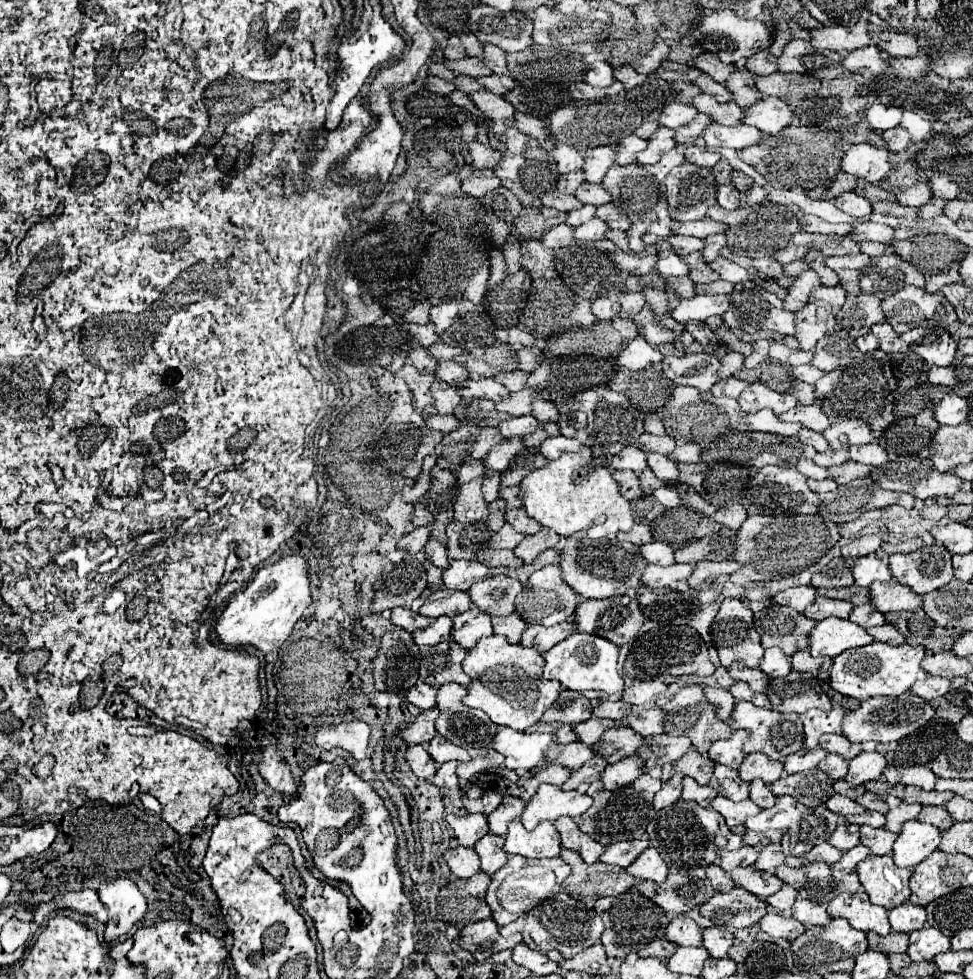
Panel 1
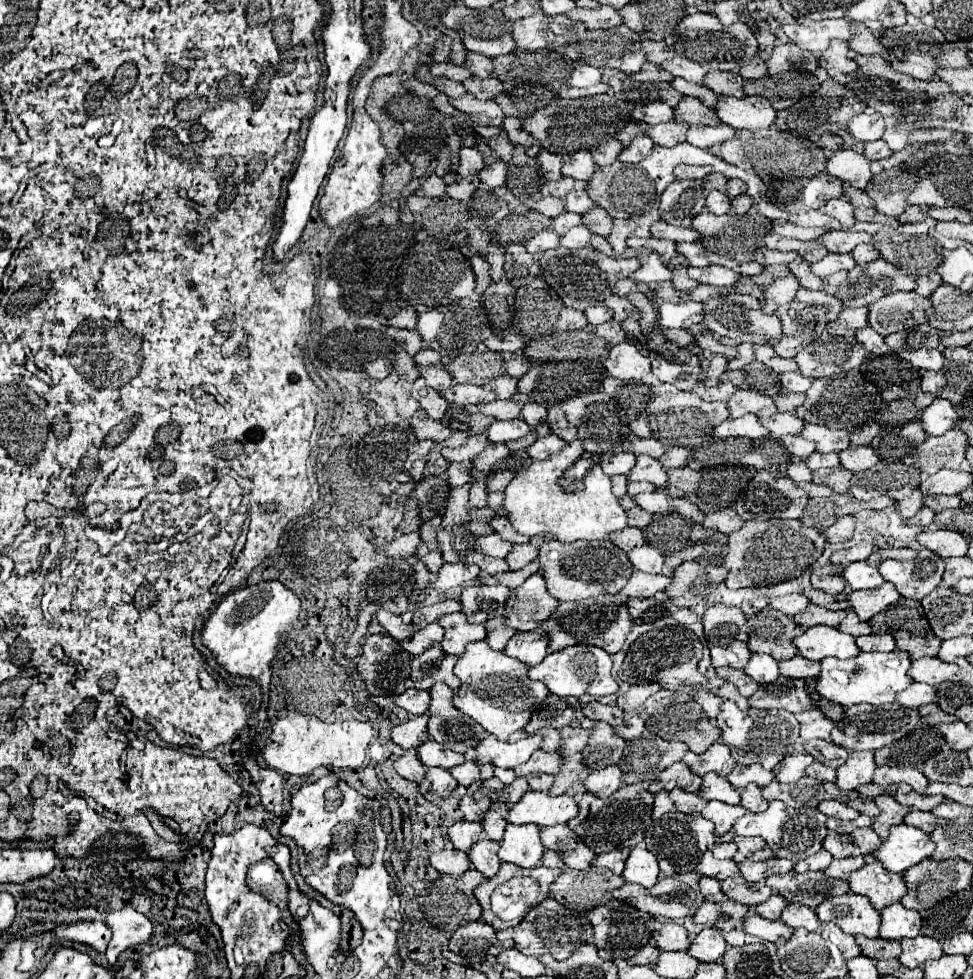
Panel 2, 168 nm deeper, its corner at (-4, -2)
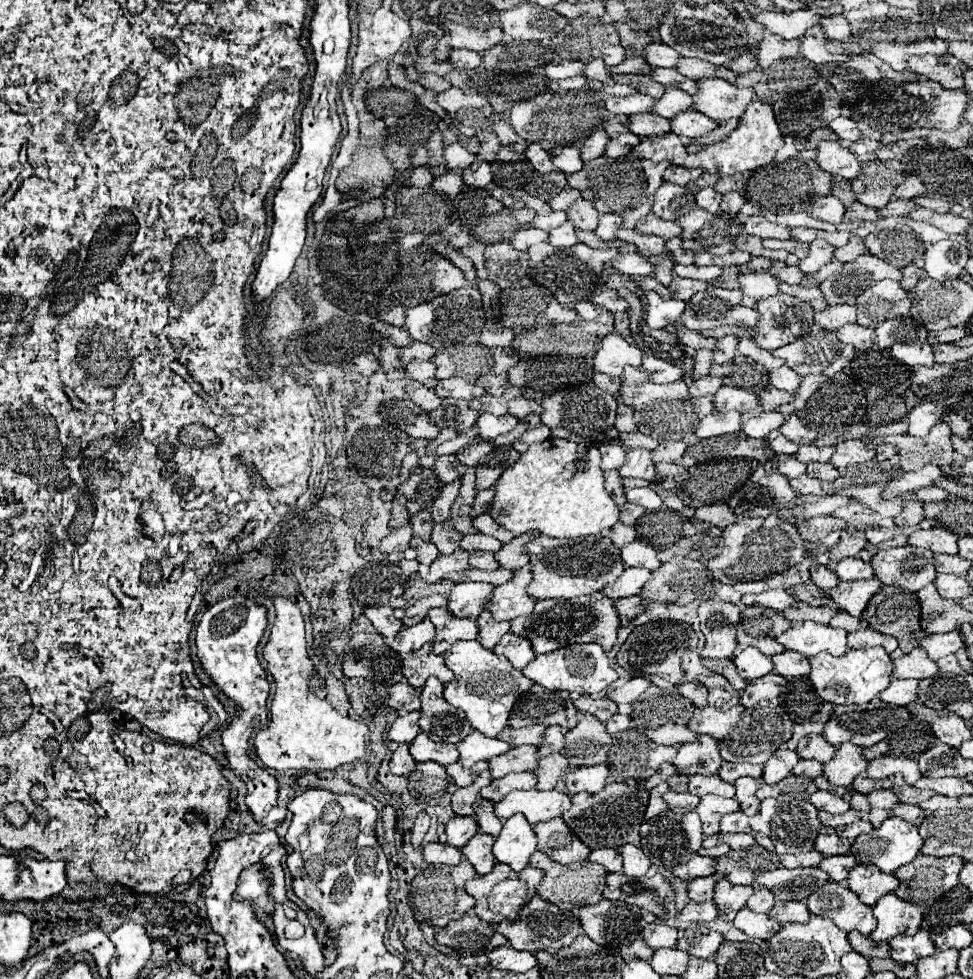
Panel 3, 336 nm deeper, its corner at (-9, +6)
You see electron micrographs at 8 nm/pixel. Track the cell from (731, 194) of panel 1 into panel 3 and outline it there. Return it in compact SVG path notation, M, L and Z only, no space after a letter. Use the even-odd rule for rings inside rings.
M703 188L695 194L695 202L699 204L699 208L705 208L709 210L711 214L717 214L719 212L719 204L723 200L723 194L719 194L715 188Z

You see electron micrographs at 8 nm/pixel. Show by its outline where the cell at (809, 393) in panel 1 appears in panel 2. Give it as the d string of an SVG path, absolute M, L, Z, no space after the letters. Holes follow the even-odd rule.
M780 390L778 396L774 396L774 404L778 412L794 412L804 402L804 394L794 394L788 390Z

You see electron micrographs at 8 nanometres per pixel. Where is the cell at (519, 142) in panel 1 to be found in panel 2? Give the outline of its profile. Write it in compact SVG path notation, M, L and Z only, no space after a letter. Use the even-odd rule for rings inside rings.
M500 132L496 138L492 138L492 140L486 140L486 144L498 154L498 158L502 160L502 162L508 162L510 160L510 156L512 156L512 150L514 150L514 146L508 142L508 136L506 136L506 132Z

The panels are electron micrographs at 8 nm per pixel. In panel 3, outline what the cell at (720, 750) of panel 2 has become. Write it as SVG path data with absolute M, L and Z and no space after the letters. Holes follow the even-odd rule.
M699 736L691 744L681 744L673 764L677 772L687 776L717 774L723 766L723 758L719 754L719 740L711 736Z

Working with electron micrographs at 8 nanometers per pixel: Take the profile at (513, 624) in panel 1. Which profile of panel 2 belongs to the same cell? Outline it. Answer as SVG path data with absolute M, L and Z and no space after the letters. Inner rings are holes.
M490 618L484 622L486 626L486 642L492 650L504 650L506 642L516 634L516 630L504 626L504 618Z

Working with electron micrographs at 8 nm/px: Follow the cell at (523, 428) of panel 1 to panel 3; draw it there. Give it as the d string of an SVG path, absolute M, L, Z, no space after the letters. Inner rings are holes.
M481 414L477 420L477 428L479 428L479 436L483 440L495 440L497 436L511 432L515 426L519 424L519 420L511 414L505 416L493 416L493 414Z

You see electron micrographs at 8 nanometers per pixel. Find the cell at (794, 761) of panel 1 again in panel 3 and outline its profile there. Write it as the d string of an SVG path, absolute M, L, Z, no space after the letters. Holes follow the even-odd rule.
M777 750L773 758L765 764L763 782L777 784L777 780L783 780L785 776L793 774L793 766L799 762L799 754L795 750Z

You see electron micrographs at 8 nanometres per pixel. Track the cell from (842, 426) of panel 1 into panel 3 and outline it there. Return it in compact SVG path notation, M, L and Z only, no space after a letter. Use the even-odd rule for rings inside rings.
M791 414L791 416L787 418L787 422L779 428L779 432L781 432L783 436L787 436L789 440L797 442L797 444L813 444L813 442L817 440L817 436L819 436L817 430L807 428L807 426L801 422L801 418L797 418L795 414Z

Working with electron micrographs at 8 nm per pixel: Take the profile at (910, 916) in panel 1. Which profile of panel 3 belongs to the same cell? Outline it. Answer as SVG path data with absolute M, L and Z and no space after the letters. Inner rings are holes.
M895 894L879 898L873 906L873 914L877 918L877 928L871 932L871 938L877 942L891 940L897 934L913 936L921 928L921 910Z

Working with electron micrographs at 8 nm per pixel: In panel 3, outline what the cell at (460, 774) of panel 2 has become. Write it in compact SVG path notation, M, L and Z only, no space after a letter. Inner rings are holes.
M459 762L447 766L445 770L447 770L447 774L455 780L457 786L469 786L469 784L477 778L477 774L475 774L471 768L463 768Z

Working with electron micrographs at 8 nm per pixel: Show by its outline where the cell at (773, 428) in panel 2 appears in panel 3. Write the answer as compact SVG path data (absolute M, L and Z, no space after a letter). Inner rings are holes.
M753 410L743 414L743 432L749 438L767 438L771 430L779 430L779 424L785 422L787 418L777 412L765 412L765 410Z

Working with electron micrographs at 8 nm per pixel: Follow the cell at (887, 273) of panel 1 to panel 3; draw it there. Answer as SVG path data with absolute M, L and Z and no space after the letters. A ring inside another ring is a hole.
M863 254L845 264L837 274L829 276L819 288L823 290L829 306L853 304L871 284L879 280L901 280L901 270L873 254Z

